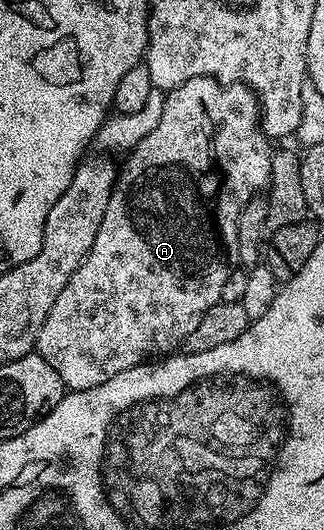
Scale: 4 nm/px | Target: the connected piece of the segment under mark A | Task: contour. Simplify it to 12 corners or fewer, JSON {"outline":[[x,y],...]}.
{"outline":[[192,77],[129,148],[38,334],[70,391],[222,302],[274,151]]}

